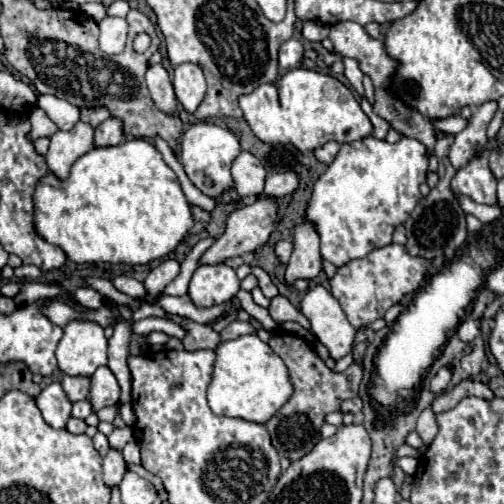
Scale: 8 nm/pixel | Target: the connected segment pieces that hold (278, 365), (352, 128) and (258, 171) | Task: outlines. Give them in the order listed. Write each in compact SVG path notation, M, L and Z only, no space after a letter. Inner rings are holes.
M256 334L222 342L216 348L214 376L208 386L208 404L214 414L266 424L268 418L272 418L272 414L276 414L276 410L280 410L280 406L288 402L290 396L292 382L286 364Z
M292 68L278 86L262 84L252 94L240 98L240 108L252 132L266 144L294 144L300 152L316 150L318 146L336 140L348 144L372 134L372 124L362 112L354 94L330 74L310 68ZM292 124L292 126L290 126ZM302 132L302 134L300 134Z
M240 152L240 156L232 162L234 188L244 200L254 200L254 196L264 190L264 178L266 168L250 152Z

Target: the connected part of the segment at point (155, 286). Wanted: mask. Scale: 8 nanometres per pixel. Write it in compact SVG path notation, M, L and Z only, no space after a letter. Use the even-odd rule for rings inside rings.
M164 260L160 266L156 266L144 280L144 288L146 288L144 302L150 302L154 296L158 296L178 276L178 272L180 272L180 264L176 260Z

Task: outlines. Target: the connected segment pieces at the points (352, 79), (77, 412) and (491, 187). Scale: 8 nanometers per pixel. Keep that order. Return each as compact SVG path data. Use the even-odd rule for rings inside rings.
M344 58L344 66L346 66L344 76L346 76L348 82L354 86L354 90L356 90L360 96L364 96L364 88L362 88L362 76L364 76L364 74L362 74L358 62L356 62L354 58Z
M82 400L82 402L76 402L72 404L72 416L74 418L88 418L92 414L92 408L90 408L90 402L88 400Z
M484 150L468 166L460 168L452 180L452 190L470 196L478 204L496 204L496 178L488 168L490 150Z

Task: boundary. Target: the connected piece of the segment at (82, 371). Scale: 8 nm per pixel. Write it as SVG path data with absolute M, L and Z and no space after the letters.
M68 322L64 336L56 348L56 360L68 376L92 376L96 368L106 364L108 342L102 326L94 322Z

